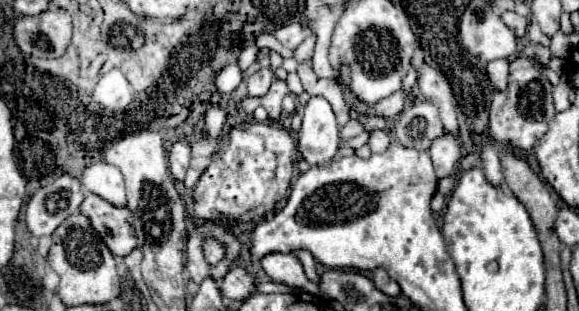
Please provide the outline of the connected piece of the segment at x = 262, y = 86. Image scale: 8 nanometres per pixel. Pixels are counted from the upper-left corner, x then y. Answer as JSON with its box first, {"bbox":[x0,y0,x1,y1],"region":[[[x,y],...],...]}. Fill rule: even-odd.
{"bbox":[246,68,274,98],"region":[[[262,68],[258,72],[254,72],[252,76],[248,76],[246,86],[248,86],[248,96],[250,98],[260,98],[268,92],[270,84],[274,82],[274,72],[272,68]]]}

